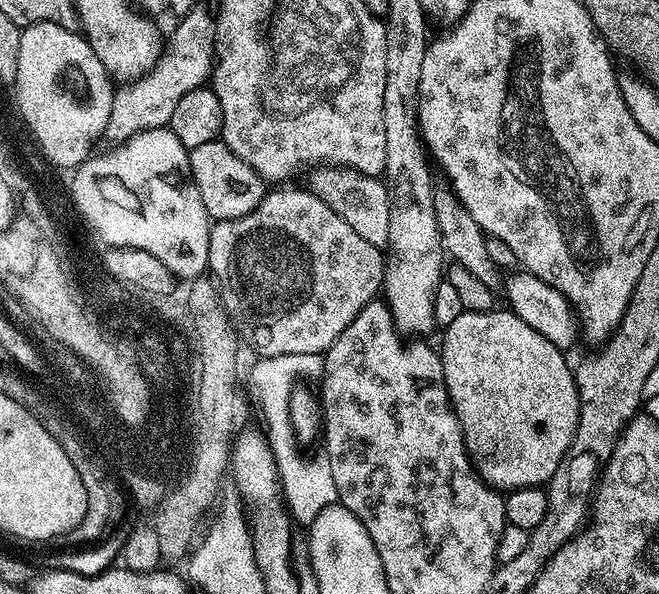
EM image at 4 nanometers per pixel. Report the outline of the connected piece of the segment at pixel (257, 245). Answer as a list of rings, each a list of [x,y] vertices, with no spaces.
[[[300,186],[300,188],[284,188],[281,192],[269,191],[262,203],[242,218],[215,221],[210,234],[208,267],[219,287],[224,305],[238,329],[239,339],[244,342],[249,340],[253,350],[257,352],[255,354],[257,357],[314,356],[327,352],[329,346],[334,342],[334,338],[338,338],[338,334],[342,334],[342,330],[346,330],[346,326],[350,326],[350,322],[354,322],[354,318],[358,318],[358,312],[362,310],[362,306],[366,306],[371,300],[375,300],[381,295],[384,286],[386,256],[381,249],[366,242],[366,238],[360,237],[352,229],[350,222],[338,218],[338,214],[334,214],[334,210],[330,210],[330,206],[326,206],[326,202],[322,202],[322,198],[318,198],[313,192],[308,191],[307,187]]]

